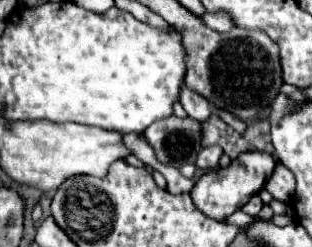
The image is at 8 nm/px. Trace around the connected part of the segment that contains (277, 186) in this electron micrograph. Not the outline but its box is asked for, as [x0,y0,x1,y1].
[265,164,295,202]

